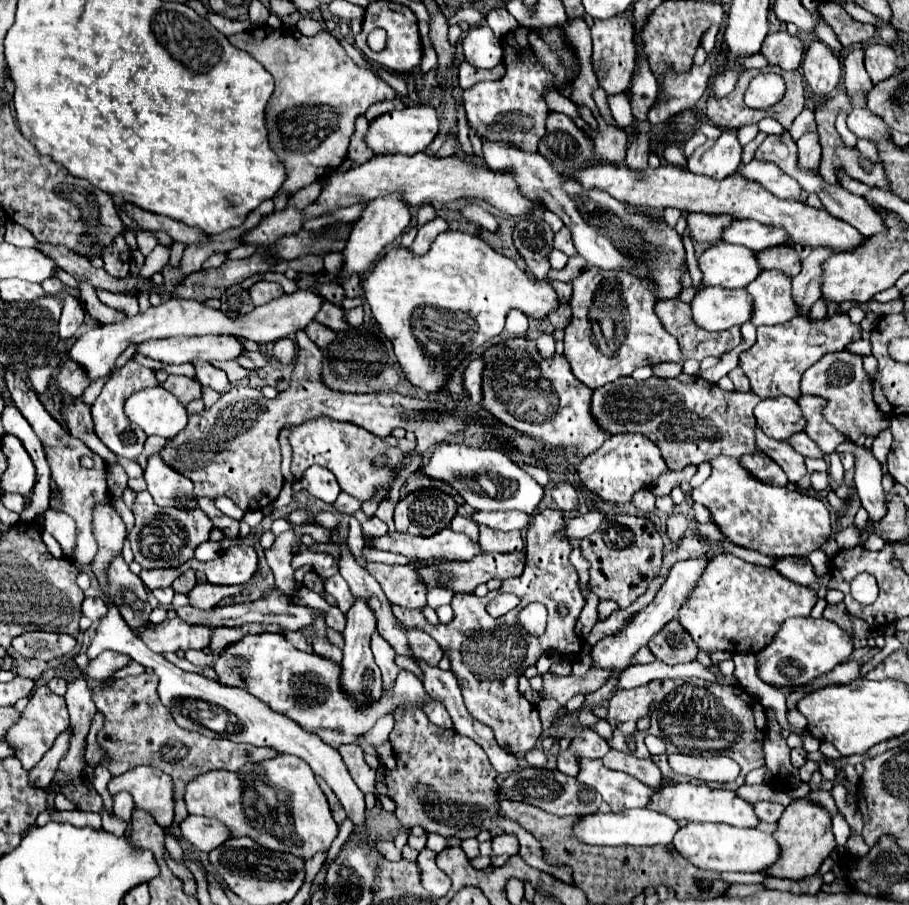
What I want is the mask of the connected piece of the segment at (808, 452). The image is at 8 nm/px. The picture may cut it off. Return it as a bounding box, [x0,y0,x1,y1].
[788,432,824,458]

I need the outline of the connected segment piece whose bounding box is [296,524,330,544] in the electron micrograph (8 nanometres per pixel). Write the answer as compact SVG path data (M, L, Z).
M316 524L300 526L300 528L296 528L296 532L298 532L298 534L310 534L318 544L322 544L322 542L328 542L328 540L330 540L330 530L320 528L320 526L316 526Z

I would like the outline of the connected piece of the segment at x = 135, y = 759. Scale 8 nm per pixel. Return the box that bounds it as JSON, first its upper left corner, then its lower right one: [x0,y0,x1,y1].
[92,678,276,822]

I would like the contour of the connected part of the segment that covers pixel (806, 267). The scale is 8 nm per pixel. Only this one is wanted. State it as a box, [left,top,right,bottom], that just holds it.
[792,248,828,316]

